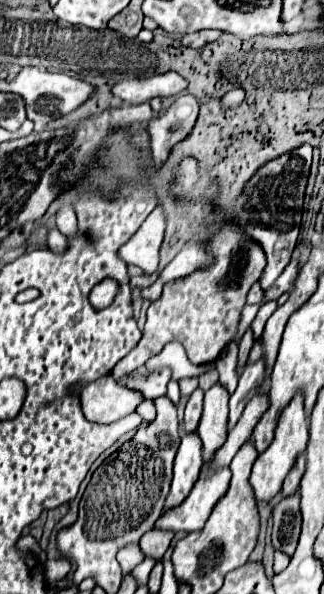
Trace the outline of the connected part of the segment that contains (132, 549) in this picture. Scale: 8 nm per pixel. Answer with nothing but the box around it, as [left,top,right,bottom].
[117,542,145,574]

